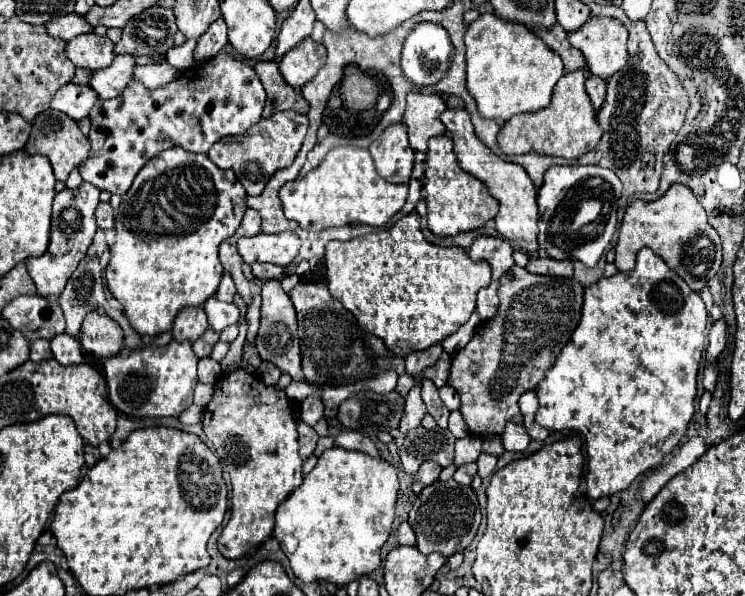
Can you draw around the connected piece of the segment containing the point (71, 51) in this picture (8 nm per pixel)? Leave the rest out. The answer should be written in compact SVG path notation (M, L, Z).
M80 35L66 45L66 55L74 61L76 67L86 67L92 71L106 69L112 65L116 53L114 43L106 35Z

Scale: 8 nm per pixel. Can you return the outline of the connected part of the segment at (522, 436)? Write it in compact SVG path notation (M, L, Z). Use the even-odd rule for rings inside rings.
M507 423L502 433L502 445L506 451L516 451L522 453L530 443L530 435L526 433L522 425Z

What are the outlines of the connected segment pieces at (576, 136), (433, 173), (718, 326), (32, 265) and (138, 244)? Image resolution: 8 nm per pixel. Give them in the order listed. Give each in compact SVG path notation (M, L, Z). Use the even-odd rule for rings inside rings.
M574 71L566 73L554 89L552 103L536 113L520 113L506 121L498 133L498 145L506 155L520 153L540 153L540 155L558 155L566 159L576 159L590 149L594 149L602 137L602 131L596 121L596 111L584 91L584 73Z
M448 135L432 137L426 157L424 189L428 205L428 227L436 235L456 235L460 231L474 231L484 227L486 221L494 219L498 213L498 201L490 195L488 187L474 175L466 173L452 151L452 139Z
M718 319L712 323L708 339L710 339L710 345L708 345L708 353L706 353L706 363L718 359L720 353L724 351L724 345L726 345L726 321L724 319Z
M86 181L78 189L64 189L64 191L56 193L54 207L52 207L50 245L48 245L48 249L42 257L26 261L28 273L30 273L32 281L36 283L36 289L38 289L40 297L50 297L50 295L58 297L62 293L68 277L72 275L72 271L80 263L80 259L86 257L86 251L88 251L88 247L92 243L92 237L96 233L94 209L98 205L98 195L100 195L100 189L86 183Z
M172 147L142 167L130 191L122 197L114 225L116 243L110 247L110 263L106 267L106 285L122 303L134 331L150 337L170 331L182 307L202 305L216 293L224 273L218 261L218 247L236 233L244 211L246 191L242 183L236 179L234 171L220 169L208 155L194 155L182 147Z

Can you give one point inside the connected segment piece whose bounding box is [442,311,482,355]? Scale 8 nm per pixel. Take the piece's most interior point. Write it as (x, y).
(452, 343)

